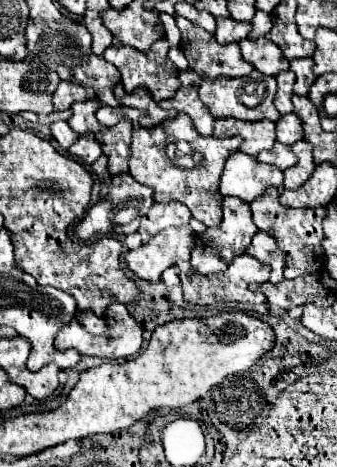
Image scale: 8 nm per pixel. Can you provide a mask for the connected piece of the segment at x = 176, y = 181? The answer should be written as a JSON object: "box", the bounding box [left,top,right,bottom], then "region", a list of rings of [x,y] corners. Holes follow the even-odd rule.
{"box":[130,113,242,227],"region":[[[180,113],[176,119],[156,127],[156,131],[154,129],[142,129],[142,127],[134,129],[130,175],[136,181],[142,181],[142,185],[150,185],[154,189],[154,201],[164,203],[164,201],[178,199],[190,209],[194,219],[202,221],[206,227],[218,227],[222,221],[222,195],[218,191],[222,169],[224,169],[226,159],[234,151],[238,151],[240,145],[242,145],[242,137],[230,137],[230,139],[202,137],[194,129],[190,117],[186,117],[186,113]],[[176,141],[190,143],[194,157],[192,155],[186,155],[186,157],[192,159],[192,167],[184,167],[180,163],[180,159],[182,159],[180,155],[172,157],[168,153],[170,147],[176,147]],[[194,159],[198,159],[198,161],[202,159],[204,163],[196,163]]]}

